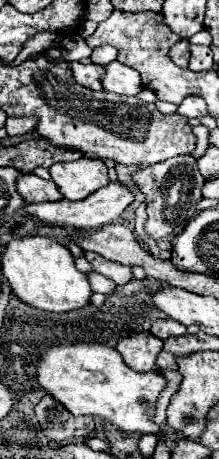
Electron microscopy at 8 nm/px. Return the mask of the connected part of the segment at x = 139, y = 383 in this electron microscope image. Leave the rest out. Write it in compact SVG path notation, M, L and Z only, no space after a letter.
M68 344L50 348L38 362L38 382L74 416L98 416L112 422L122 432L150 432L155 436L160 432L152 418L156 400L166 388L164 374L156 370L134 372L114 348L104 344Z

